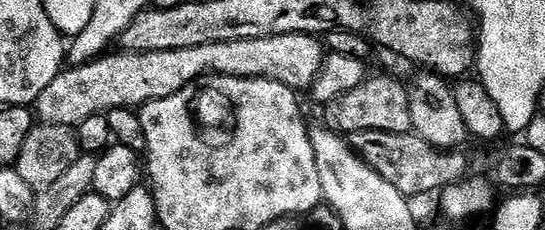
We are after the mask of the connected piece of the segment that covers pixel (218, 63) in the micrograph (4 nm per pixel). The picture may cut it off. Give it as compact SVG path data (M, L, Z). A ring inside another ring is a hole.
M282 34L221 44L201 44L197 48L173 48L173 52L129 52L120 49L119 54L108 52L94 62L86 62L80 66L68 65L60 70L57 77L49 83L49 88L41 92L41 96L33 104L33 110L40 123L78 128L91 116L106 115L117 108L135 110L153 100L165 100L165 96L173 96L189 83L212 74L225 74L234 78L268 78L285 84L290 90L303 92L315 85L315 77L323 67L325 49L319 42L322 41L314 34Z

